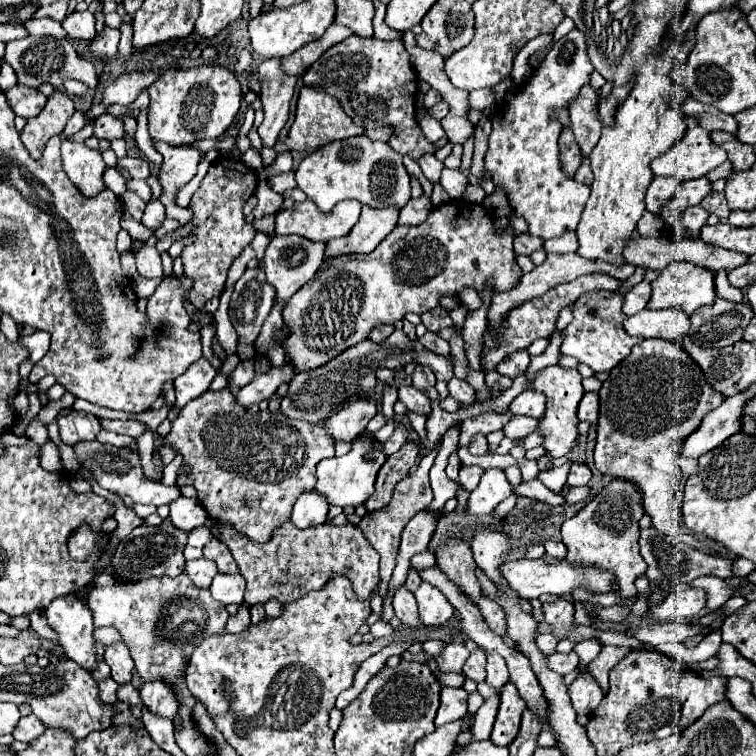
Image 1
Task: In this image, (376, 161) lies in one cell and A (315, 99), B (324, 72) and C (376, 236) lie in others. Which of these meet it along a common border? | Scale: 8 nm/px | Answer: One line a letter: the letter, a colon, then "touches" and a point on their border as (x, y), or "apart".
A: touches (334, 140)
B: touches (394, 149)
C: touches (381, 207)

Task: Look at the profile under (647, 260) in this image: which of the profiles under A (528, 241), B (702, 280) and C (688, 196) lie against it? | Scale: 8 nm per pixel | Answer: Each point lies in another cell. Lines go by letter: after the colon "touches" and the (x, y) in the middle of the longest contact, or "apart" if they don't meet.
A: apart
B: touches (690, 263)
C: touches (679, 239)

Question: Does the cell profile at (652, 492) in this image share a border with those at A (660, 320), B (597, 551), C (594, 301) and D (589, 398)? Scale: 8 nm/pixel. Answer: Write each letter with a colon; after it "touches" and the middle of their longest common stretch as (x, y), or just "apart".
A: touches (661, 338)
B: touches (626, 479)
C: touches (626, 356)
D: touches (599, 407)

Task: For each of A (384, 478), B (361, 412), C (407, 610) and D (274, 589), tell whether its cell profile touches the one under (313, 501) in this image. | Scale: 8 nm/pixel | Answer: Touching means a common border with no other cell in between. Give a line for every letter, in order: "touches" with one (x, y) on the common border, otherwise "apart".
A: apart
B: apart
C: apart
D: touches (304, 528)

